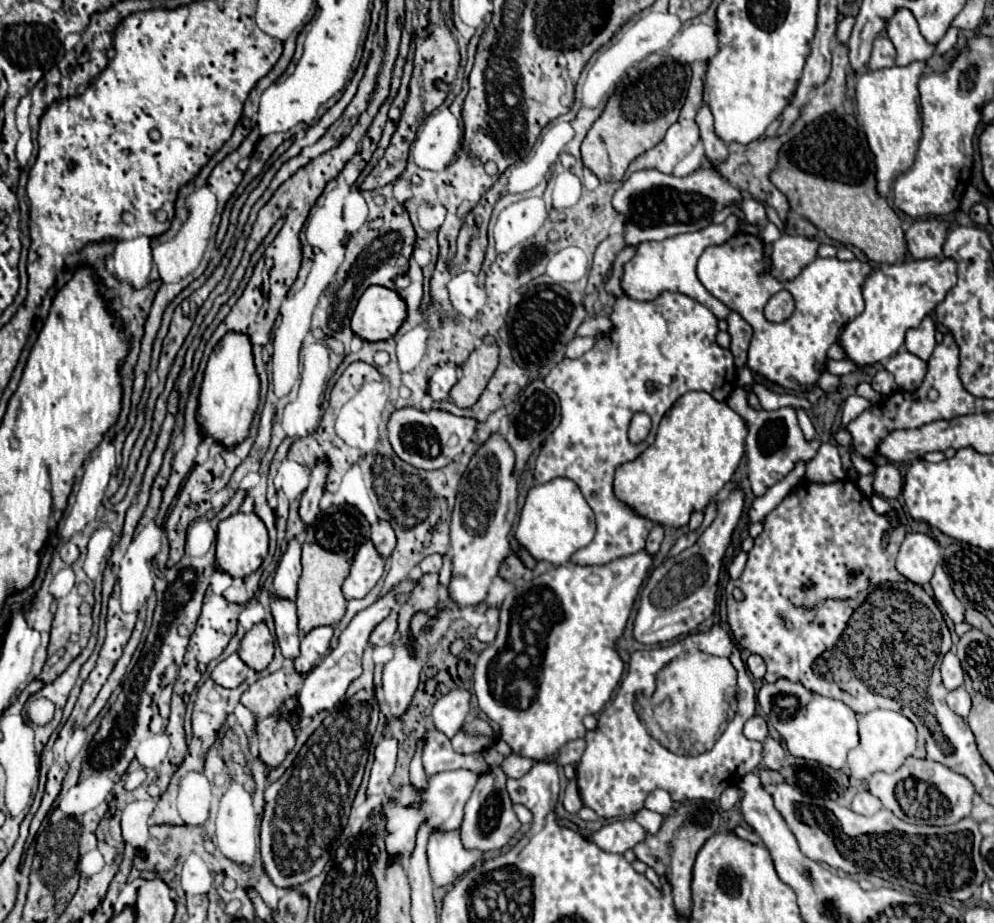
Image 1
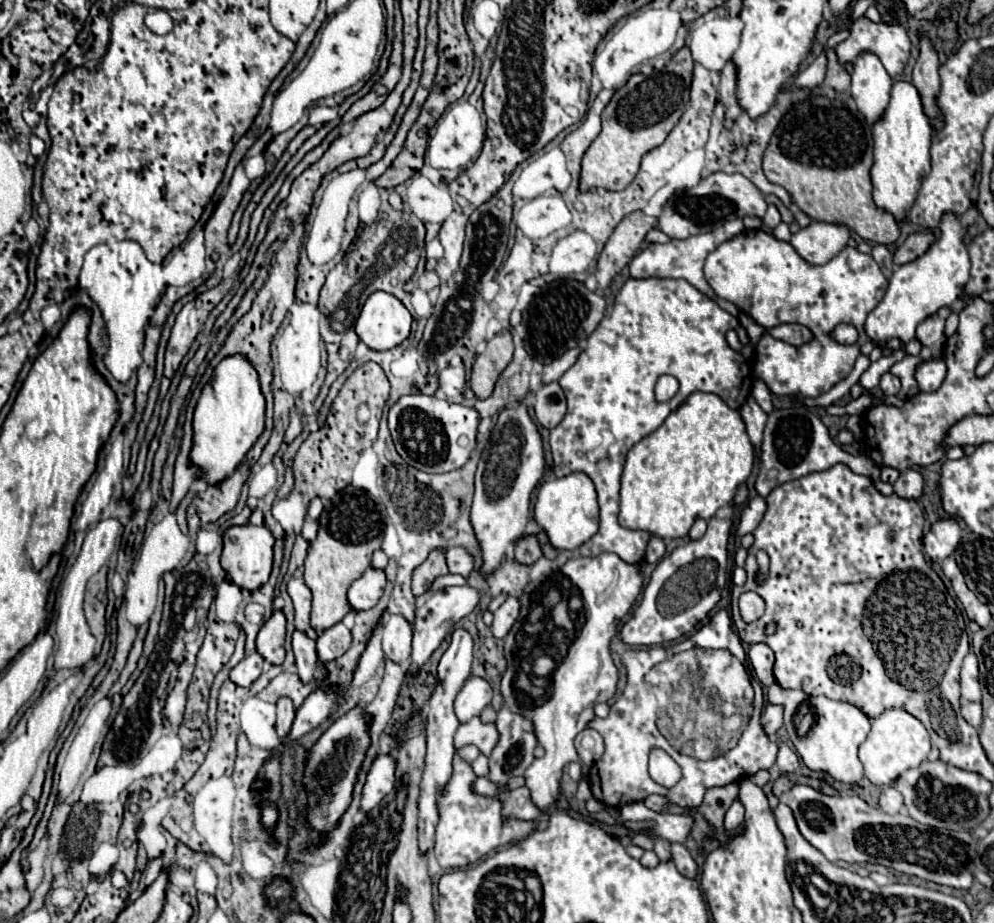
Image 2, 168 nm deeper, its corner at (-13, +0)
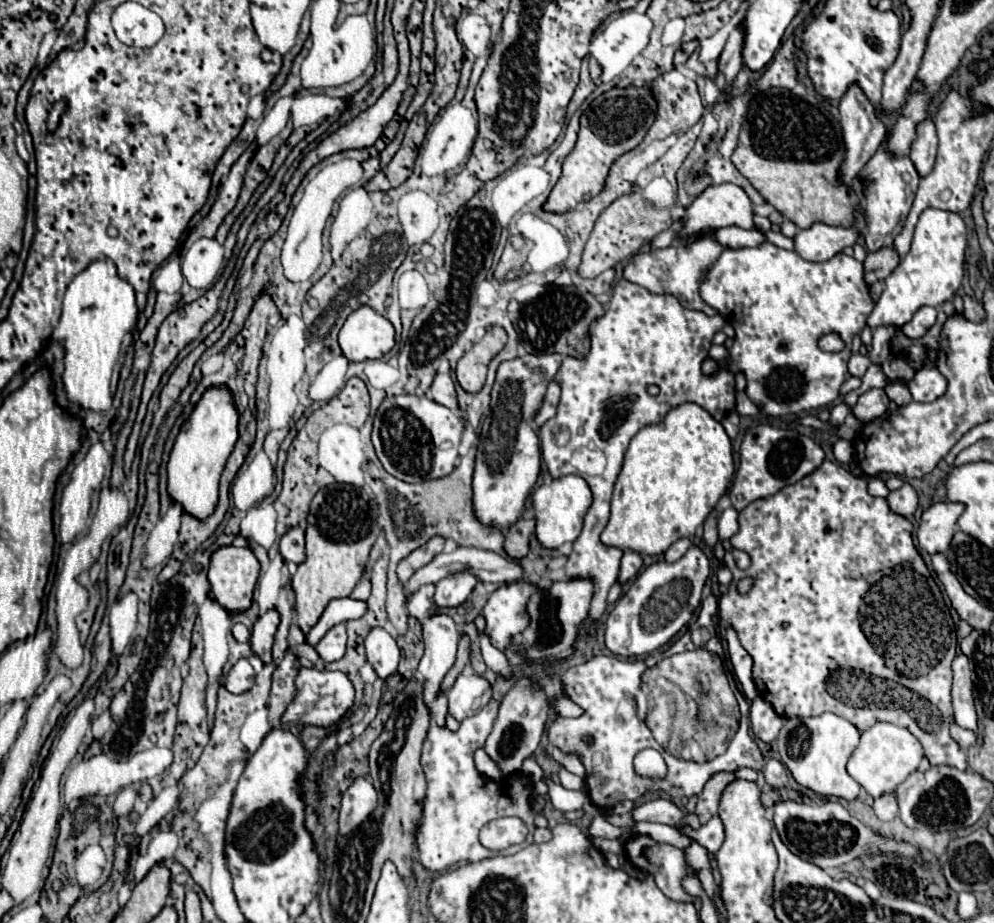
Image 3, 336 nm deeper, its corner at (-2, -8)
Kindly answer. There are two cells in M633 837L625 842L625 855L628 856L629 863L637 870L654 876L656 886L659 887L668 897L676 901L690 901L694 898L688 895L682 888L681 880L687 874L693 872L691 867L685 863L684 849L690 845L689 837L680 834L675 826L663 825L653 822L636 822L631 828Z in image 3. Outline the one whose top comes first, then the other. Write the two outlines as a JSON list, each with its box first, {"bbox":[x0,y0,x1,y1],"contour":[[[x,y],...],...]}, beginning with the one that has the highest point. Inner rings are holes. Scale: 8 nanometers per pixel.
[{"bbox":[630,822,691,850],"contour":[[[636,822],[630,831],[633,835],[648,835],[648,837],[657,843],[673,845],[673,847],[682,850],[688,847],[691,842],[689,837],[681,835],[680,831],[675,829],[675,826],[663,825],[661,823]]]},{"bbox":[624,835,694,902],"contour":[[[633,835],[624,847],[629,863],[637,870],[653,875],[656,886],[668,897],[693,902],[694,898],[682,888],[683,877],[694,871],[685,863],[682,849],[657,843],[648,835]]]}]

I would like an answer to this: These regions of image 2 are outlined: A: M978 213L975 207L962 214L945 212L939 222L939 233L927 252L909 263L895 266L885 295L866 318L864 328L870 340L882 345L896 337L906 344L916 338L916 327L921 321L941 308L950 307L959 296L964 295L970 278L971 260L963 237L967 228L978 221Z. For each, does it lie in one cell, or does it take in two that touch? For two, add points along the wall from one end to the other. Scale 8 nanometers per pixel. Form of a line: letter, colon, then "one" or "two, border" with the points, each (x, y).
A: one

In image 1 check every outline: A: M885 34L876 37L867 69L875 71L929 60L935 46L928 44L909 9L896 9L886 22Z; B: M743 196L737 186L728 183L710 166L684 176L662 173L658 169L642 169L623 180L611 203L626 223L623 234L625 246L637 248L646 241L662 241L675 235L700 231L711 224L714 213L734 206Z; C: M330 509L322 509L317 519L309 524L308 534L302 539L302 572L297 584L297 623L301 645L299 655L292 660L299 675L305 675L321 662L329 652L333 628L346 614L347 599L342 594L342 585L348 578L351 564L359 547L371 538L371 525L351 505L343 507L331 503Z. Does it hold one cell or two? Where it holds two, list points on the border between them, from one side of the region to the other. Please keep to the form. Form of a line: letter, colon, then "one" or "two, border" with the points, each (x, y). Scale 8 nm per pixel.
A: two, border (886, 34), (896, 53), (895, 65)
B: one
C: two, border (333, 627), (327, 625), (316, 626), (302, 637)

